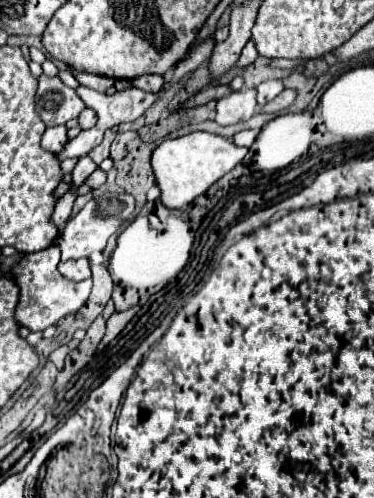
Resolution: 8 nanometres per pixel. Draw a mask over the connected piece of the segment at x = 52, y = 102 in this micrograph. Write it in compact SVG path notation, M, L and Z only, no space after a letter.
M39 77L37 113L47 127L65 125L69 119L77 119L83 109L85 103L75 95L75 89L63 85L59 77Z

